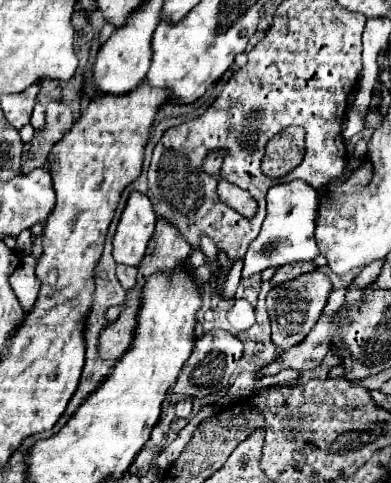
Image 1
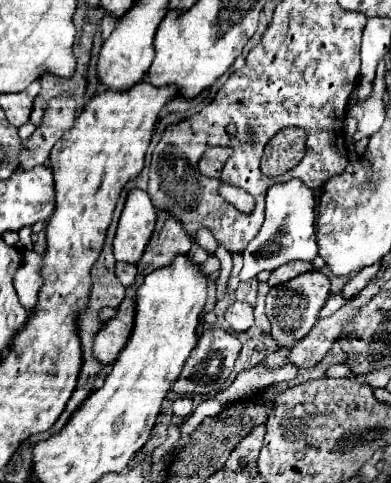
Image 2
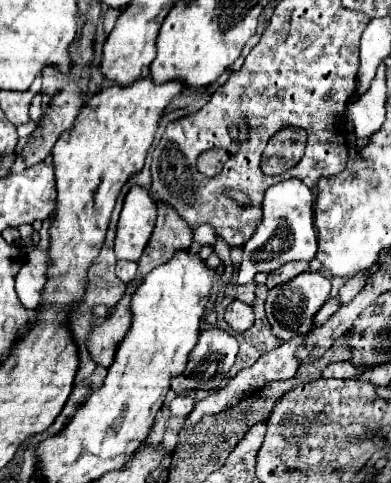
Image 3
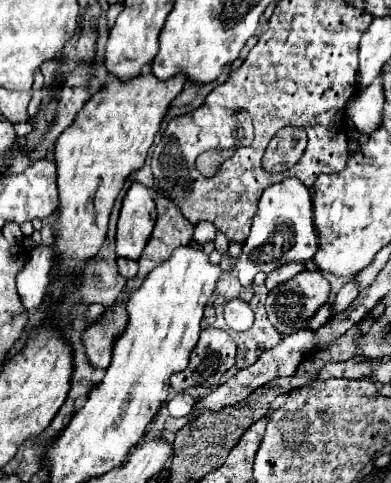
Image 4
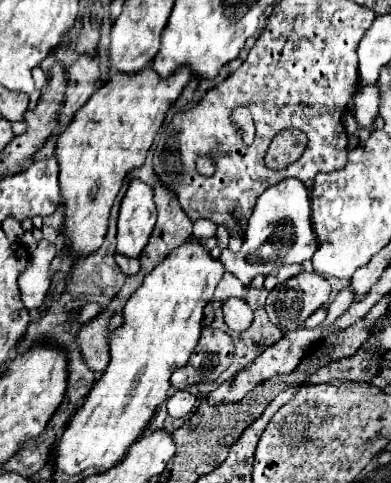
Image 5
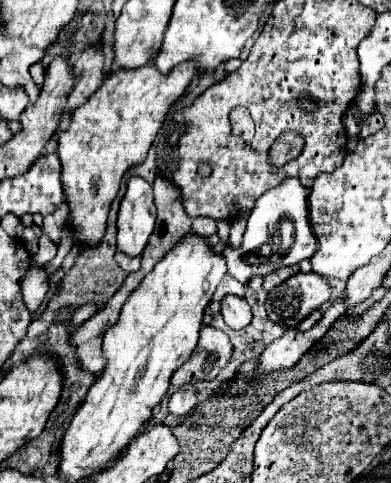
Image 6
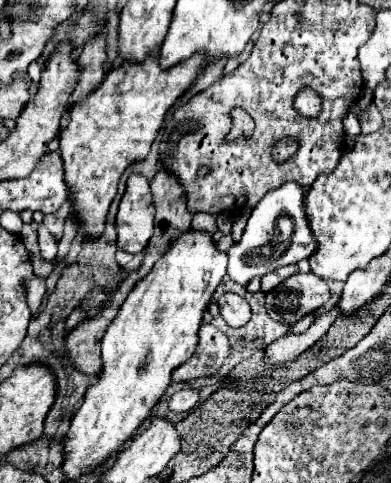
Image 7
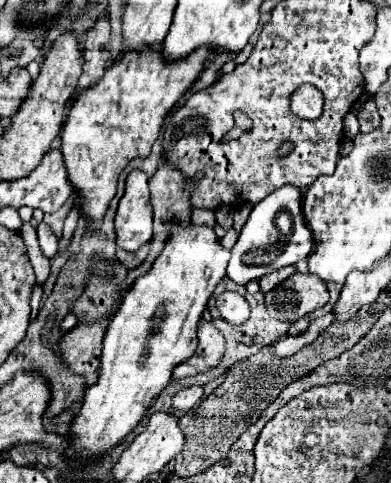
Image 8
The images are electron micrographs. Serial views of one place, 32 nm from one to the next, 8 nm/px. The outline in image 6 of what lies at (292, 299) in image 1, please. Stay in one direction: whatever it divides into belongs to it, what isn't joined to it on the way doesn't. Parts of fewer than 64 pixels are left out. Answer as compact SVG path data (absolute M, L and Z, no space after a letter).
M310 272L290 276L268 292L268 318L286 328L296 328L306 316L330 300L330 284L326 278Z

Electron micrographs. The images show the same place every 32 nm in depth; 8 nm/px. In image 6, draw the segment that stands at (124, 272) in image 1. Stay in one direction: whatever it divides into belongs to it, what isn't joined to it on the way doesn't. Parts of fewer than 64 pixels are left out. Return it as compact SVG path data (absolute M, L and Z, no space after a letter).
M118 252L118 254L116 254L116 262L118 262L118 266L120 266L126 274L136 272L136 270L140 268L140 256L132 258L132 256L124 256L122 252Z

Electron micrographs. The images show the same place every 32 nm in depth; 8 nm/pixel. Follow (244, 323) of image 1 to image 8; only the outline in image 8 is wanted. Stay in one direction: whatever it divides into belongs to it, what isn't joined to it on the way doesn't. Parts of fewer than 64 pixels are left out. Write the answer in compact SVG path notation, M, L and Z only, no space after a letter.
M222 292L216 298L216 306L220 310L220 316L232 326L240 326L250 318L250 306L238 292Z

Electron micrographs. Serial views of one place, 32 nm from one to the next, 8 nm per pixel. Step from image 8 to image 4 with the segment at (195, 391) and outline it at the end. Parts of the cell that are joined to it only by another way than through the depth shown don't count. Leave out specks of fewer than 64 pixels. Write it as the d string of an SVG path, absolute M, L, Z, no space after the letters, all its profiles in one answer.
M182 392L182 394L176 394L176 396L168 402L168 412L170 412L170 416L176 416L176 418L178 418L178 416L190 416L194 404L196 404L196 400L194 400L190 394Z

